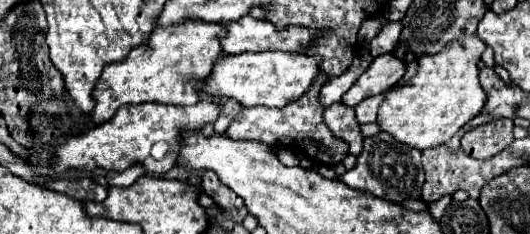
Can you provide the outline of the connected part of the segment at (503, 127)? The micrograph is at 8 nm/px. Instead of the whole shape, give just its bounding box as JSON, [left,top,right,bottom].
[462,119,514,159]

